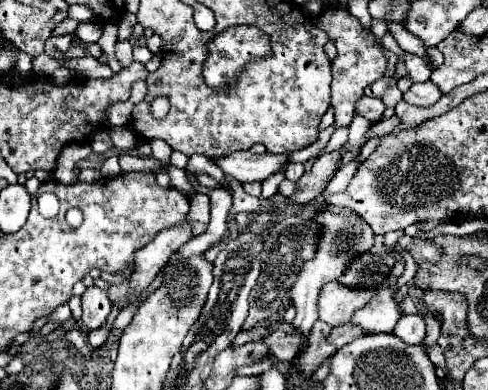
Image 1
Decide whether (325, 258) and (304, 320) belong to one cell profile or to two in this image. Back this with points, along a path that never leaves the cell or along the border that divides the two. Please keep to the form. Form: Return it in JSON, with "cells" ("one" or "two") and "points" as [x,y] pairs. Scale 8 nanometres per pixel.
{"cells":"one","points":[[311,290]]}

